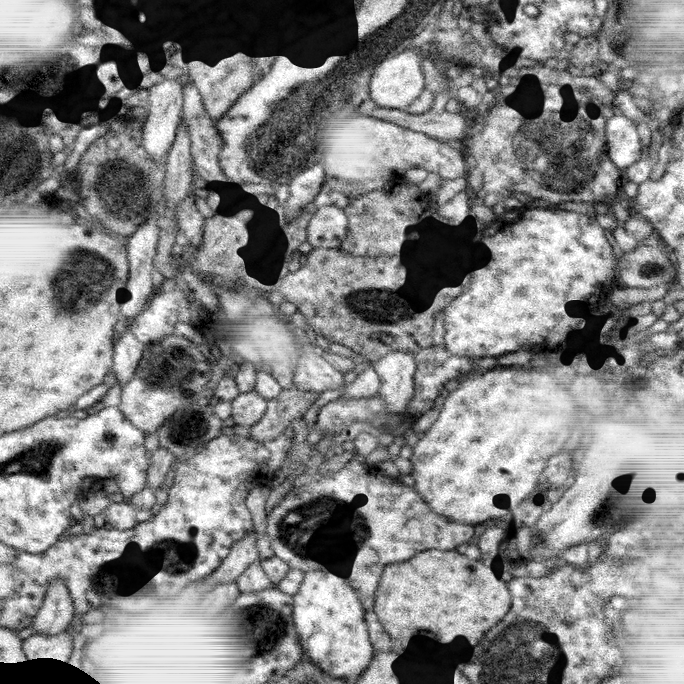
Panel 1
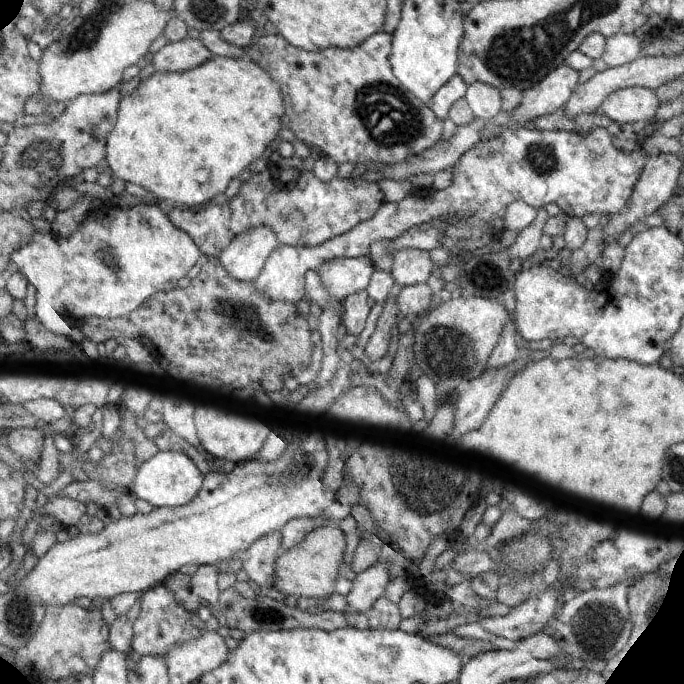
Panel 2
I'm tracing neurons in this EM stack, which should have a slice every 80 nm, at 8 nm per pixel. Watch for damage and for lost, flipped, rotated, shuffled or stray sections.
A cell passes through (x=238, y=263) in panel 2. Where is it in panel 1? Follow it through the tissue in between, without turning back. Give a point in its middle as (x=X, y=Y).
(x=394, y=371)

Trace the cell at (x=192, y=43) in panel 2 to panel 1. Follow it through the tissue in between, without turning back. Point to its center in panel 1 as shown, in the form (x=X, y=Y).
(x=557, y=468)

